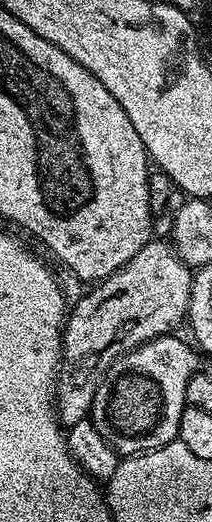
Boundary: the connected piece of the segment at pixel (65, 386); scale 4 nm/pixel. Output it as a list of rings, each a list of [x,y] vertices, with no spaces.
[[[152,240],[145,244],[145,248],[141,248],[141,252],[137,252],[137,256],[133,256],[133,260],[126,262],[121,268],[117,268],[117,272],[113,272],[113,276],[104,278],[102,282],[92,285],[91,290],[79,303],[70,307],[69,313],[65,319],[65,325],[62,329],[63,332],[63,361],[59,372],[59,380],[55,388],[55,409],[64,425],[64,427],[71,427],[73,424],[84,421],[91,413],[91,405],[97,396],[97,388],[102,384],[103,377],[106,376],[107,370],[113,365],[120,356],[127,354],[133,348],[137,348],[141,344],[145,344],[154,338],[161,338],[170,335],[179,325],[184,325],[187,309],[189,308],[189,296],[191,295],[191,279],[193,277],[192,267],[186,266],[181,260],[181,256],[176,252],[174,245],[170,241],[158,242]]]

